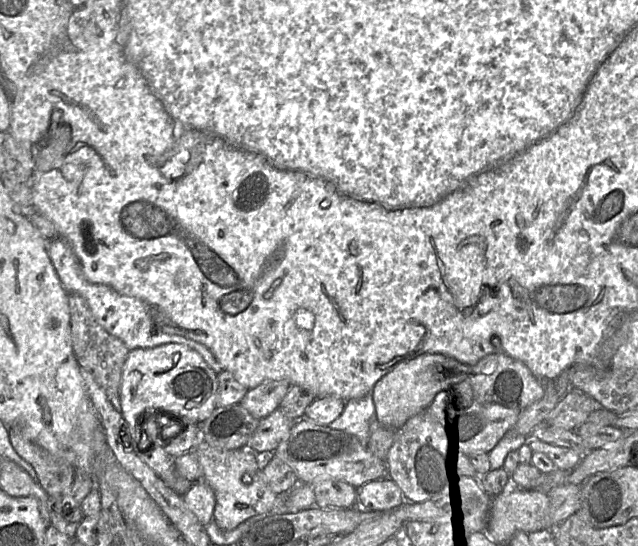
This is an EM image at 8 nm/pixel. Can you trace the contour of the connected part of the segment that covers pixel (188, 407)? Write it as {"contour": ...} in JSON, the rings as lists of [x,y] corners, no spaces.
{"contour":[[[185,345],[136,348],[127,355],[119,387],[121,438],[123,441],[123,436],[127,437],[126,448],[130,448],[169,488],[174,485],[176,470],[173,458],[163,449],[166,440],[162,435],[162,421],[173,416],[199,425],[216,408],[217,390],[216,372],[199,353]]]}

